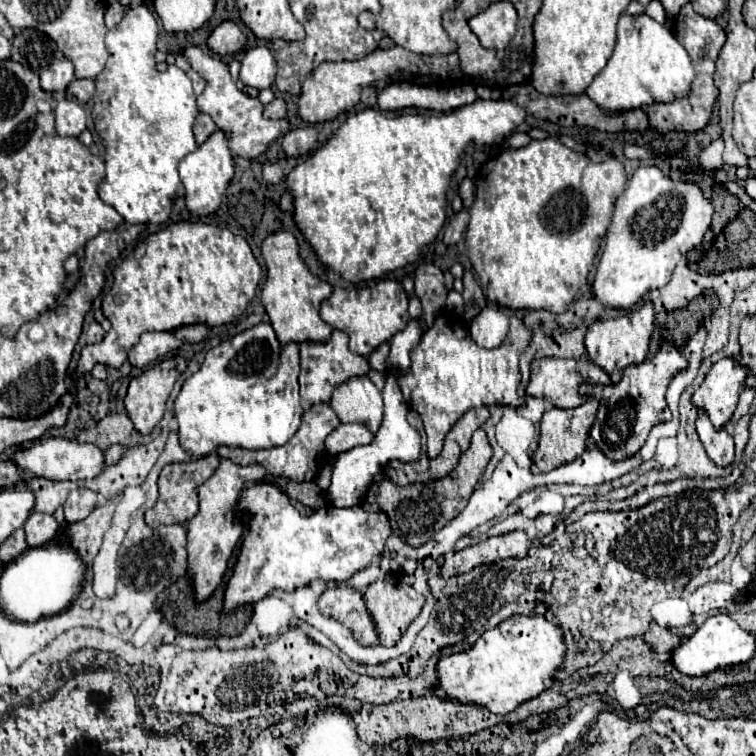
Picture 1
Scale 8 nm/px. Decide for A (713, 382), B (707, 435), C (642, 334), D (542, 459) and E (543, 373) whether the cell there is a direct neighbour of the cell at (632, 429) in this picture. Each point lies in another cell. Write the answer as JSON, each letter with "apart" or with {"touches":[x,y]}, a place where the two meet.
{"A":"apart","B":"apart","C":{"touches":[626,367]},"D":{"touches":[596,413]},"E":{"touches":[591,384]}}

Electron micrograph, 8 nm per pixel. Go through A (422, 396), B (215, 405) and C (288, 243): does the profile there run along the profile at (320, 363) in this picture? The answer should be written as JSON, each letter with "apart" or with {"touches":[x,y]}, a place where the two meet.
{"A":"apart","B":{"touches":[299,389]},"C":{"touches":[318,341]}}

